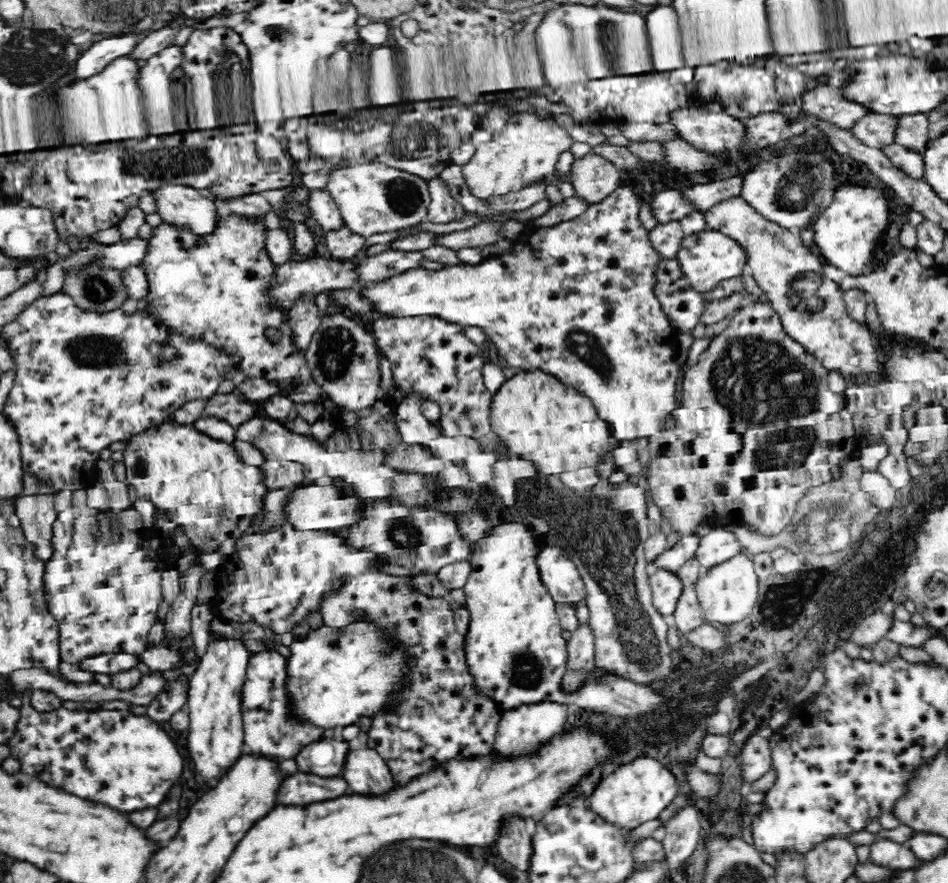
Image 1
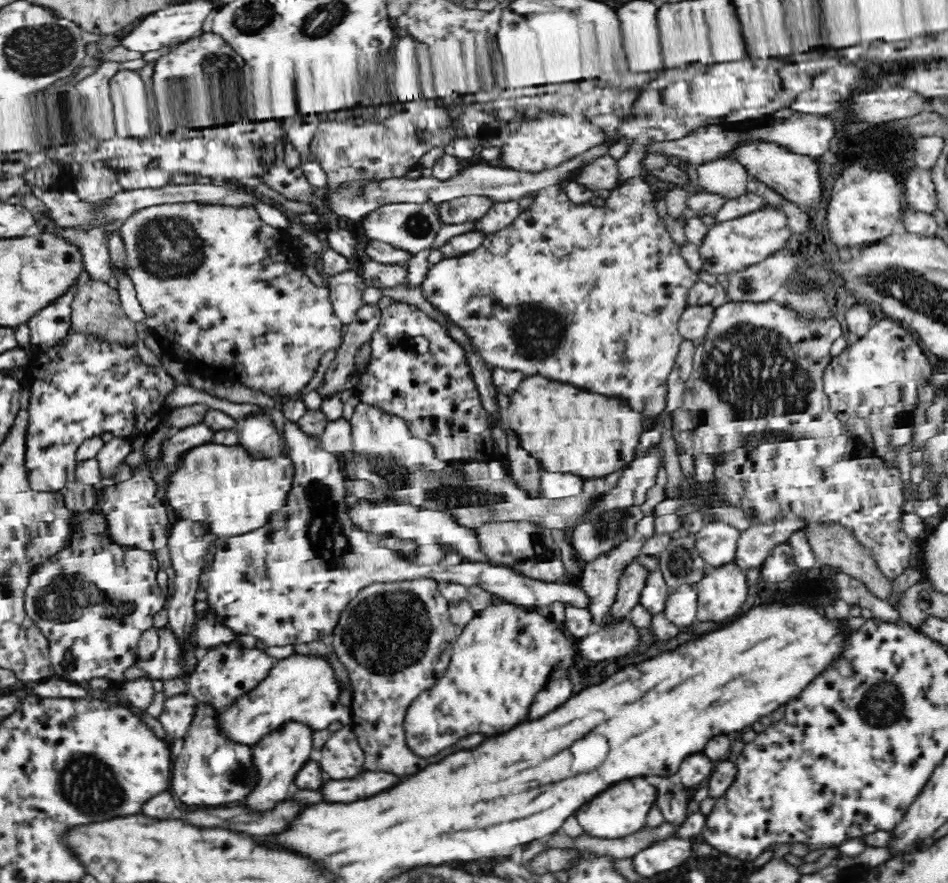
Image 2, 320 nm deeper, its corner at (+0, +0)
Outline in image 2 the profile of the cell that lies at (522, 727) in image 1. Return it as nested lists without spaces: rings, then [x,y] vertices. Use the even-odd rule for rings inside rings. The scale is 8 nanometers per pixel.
[[[556,670],[551,675],[551,682],[544,686],[544,692],[536,695],[534,704],[528,710],[528,720],[540,720],[546,714],[558,710],[562,704],[566,704],[574,696],[574,688],[567,676],[567,672]]]

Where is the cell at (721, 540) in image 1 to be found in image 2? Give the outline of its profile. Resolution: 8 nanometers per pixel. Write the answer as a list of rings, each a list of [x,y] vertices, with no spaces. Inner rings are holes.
[[[706,522],[697,534],[695,545],[707,569],[728,564],[736,558],[740,530],[722,522]]]

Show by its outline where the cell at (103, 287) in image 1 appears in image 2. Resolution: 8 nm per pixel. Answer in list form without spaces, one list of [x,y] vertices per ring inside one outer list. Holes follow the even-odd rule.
[[[87,277],[84,282],[77,286],[75,300],[71,306],[71,327],[76,331],[102,335],[108,340],[123,345],[135,344],[137,340],[135,324],[122,309],[118,288],[112,288],[102,280],[92,280]]]

